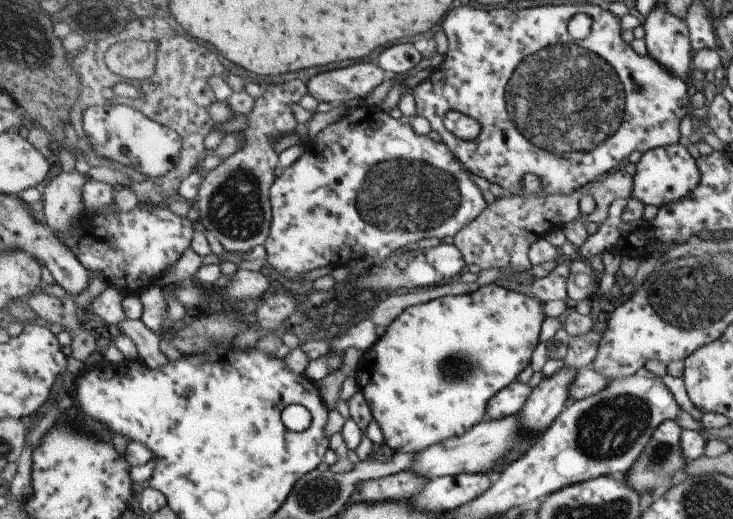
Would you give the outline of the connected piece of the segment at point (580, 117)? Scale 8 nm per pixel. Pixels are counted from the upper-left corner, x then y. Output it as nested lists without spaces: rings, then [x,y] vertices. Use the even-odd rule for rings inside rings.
[[[589,2],[574,3],[571,6],[535,6],[525,9],[509,10],[509,8],[471,8],[463,5],[449,12],[446,16],[442,30],[445,32],[449,48],[445,53],[442,64],[424,80],[414,87],[416,98],[417,114],[425,117],[431,124],[431,128],[440,135],[441,141],[445,142],[461,160],[462,164],[473,174],[485,178],[488,182],[501,186],[506,192],[511,194],[523,194],[525,188],[524,178],[527,175],[535,174],[544,181],[545,194],[569,194],[586,184],[595,182],[601,174],[611,172],[627,154],[637,150],[640,154],[651,151],[657,146],[667,146],[677,144],[679,140],[679,121],[690,112],[690,90],[686,81],[673,76],[659,61],[653,60],[651,56],[637,56],[625,42],[619,38],[619,24],[617,18],[605,7],[591,5]],[[578,14],[587,14],[593,18],[593,28],[591,36],[587,40],[576,41],[569,32],[568,26],[571,20]],[[448,112],[457,112],[474,118],[481,124],[481,134],[474,140],[463,140],[457,135],[450,133],[444,125],[444,118]]]

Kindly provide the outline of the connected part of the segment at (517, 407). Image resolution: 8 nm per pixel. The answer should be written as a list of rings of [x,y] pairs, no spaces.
[[[511,383],[489,401],[486,418],[491,416],[493,420],[501,420],[517,415],[532,398],[532,392],[533,388],[530,388],[528,383]]]

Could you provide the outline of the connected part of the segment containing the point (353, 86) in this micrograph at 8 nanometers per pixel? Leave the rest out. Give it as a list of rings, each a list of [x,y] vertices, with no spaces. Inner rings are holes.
[[[353,64],[343,70],[313,76],[309,82],[309,94],[318,102],[330,105],[339,102],[349,104],[349,100],[355,98],[362,102],[365,96],[369,96],[377,86],[385,82],[387,76],[387,72],[378,64]]]

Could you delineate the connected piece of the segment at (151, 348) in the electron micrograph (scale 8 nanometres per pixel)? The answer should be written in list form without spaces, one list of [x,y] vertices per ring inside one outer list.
[[[128,318],[118,322],[116,326],[131,339],[137,350],[137,357],[145,360],[153,370],[171,364],[169,358],[159,350],[160,336],[150,330],[141,319]]]

